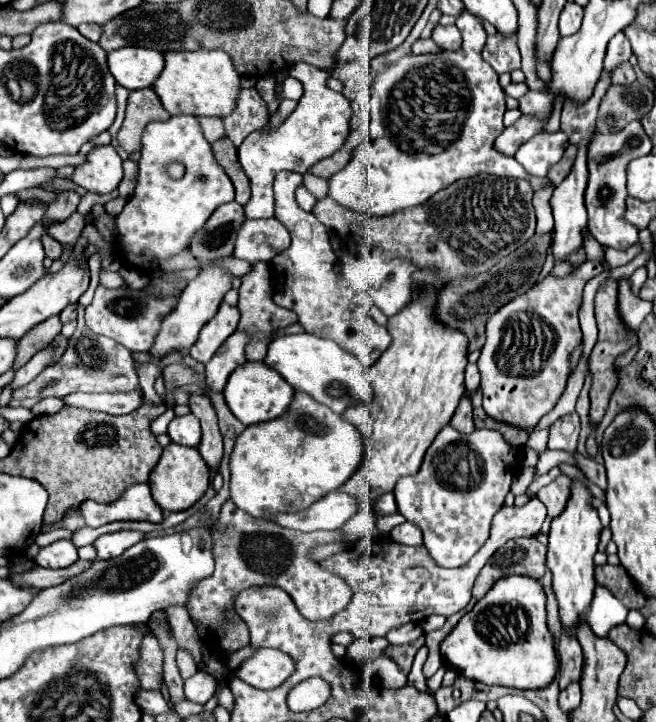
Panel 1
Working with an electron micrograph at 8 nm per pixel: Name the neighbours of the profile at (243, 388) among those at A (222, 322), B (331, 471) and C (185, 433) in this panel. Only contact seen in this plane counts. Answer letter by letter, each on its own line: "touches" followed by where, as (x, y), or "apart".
A: apart
B: touches (276, 416)
C: apart

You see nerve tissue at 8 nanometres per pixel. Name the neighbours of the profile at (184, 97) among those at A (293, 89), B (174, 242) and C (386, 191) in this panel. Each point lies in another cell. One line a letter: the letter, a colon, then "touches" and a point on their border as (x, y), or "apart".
A: apart
B: touches (185, 114)
C: apart

